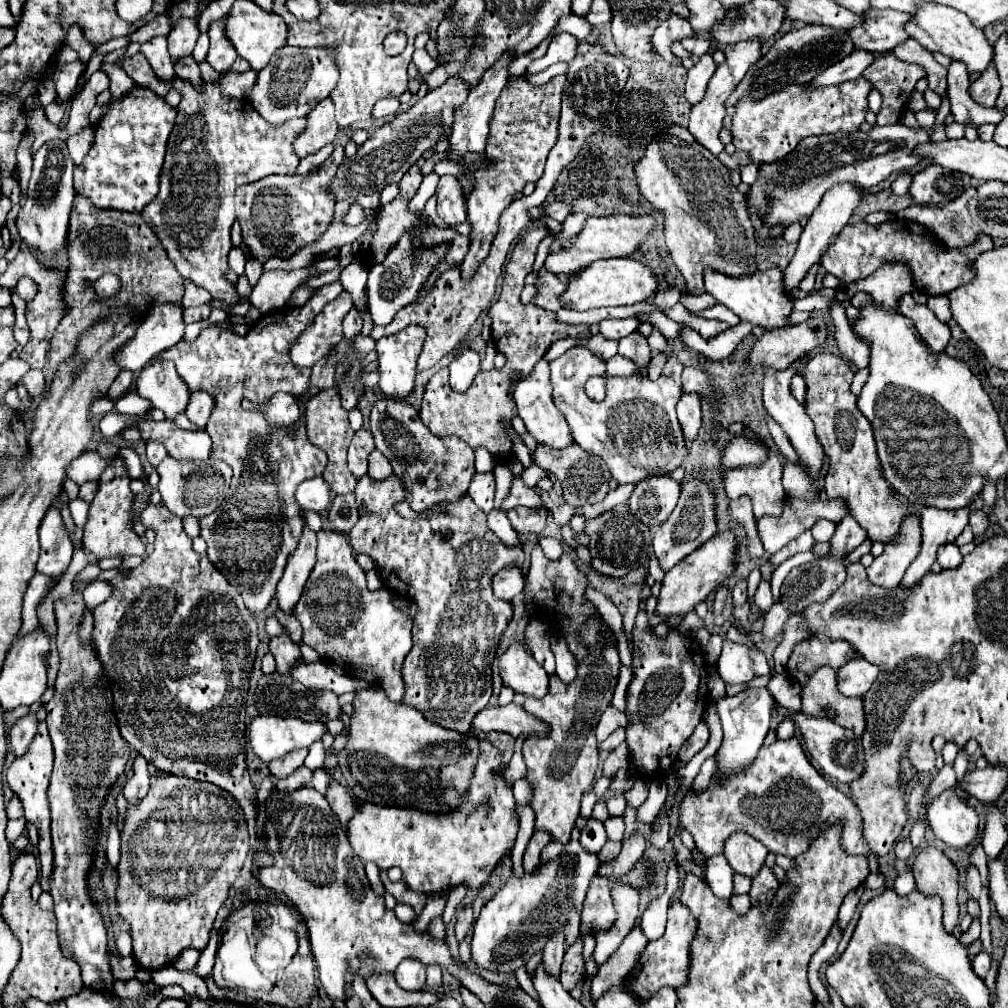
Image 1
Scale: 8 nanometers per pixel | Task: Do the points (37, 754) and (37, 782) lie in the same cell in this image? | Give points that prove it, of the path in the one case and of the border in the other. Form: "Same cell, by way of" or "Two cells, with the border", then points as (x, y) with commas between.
Same cell, by way of (38, 768)

